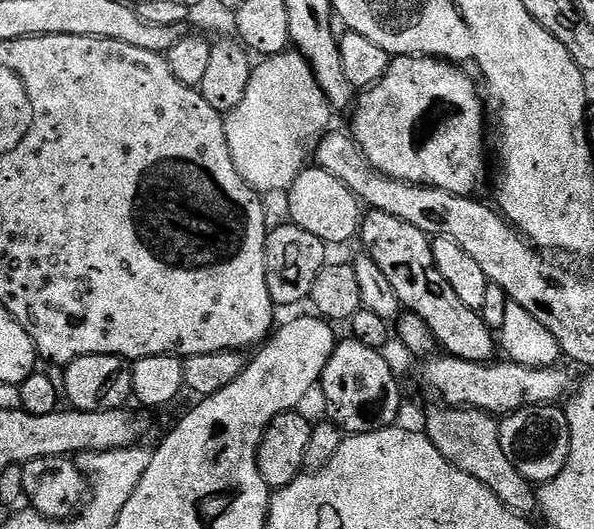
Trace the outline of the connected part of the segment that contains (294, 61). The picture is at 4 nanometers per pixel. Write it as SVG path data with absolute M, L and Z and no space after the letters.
M298 52L275 54L271 58L263 58L260 63L260 66L258 63L252 69L249 88L245 88L245 97L241 99L241 104L237 104L237 108L226 115L225 132L233 164L237 164L237 172L256 192L267 195L274 190L290 190L293 180L297 180L297 176L308 165L319 141L332 129L333 107L319 87L311 66Z

